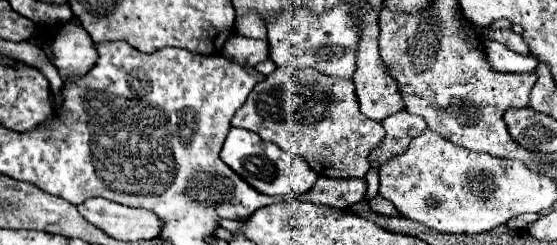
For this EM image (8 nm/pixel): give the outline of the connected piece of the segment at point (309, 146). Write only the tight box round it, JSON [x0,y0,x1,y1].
[232,68,384,178]

